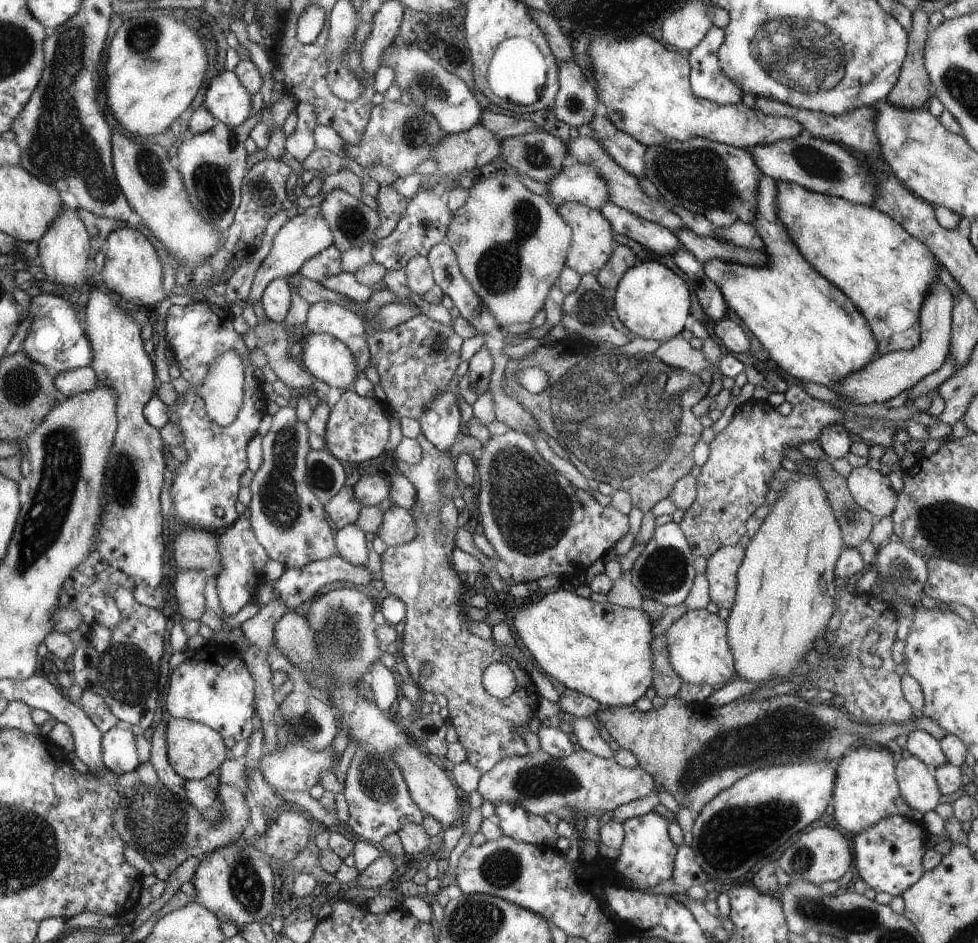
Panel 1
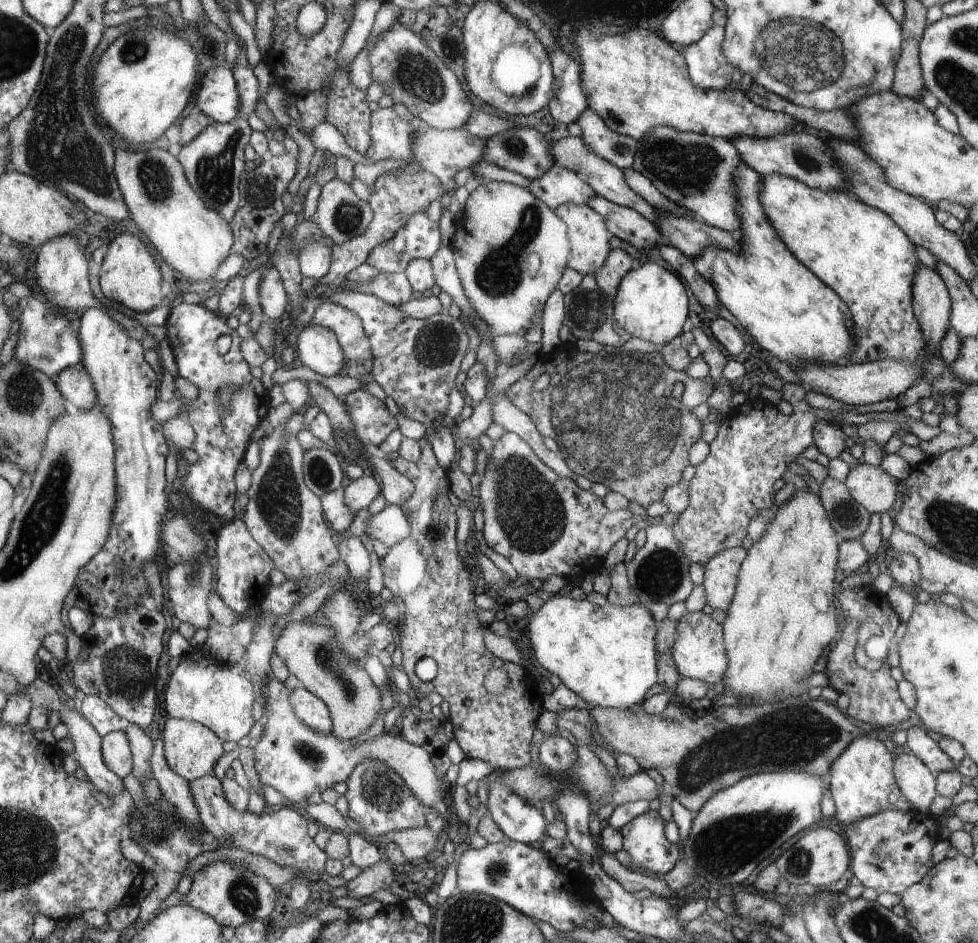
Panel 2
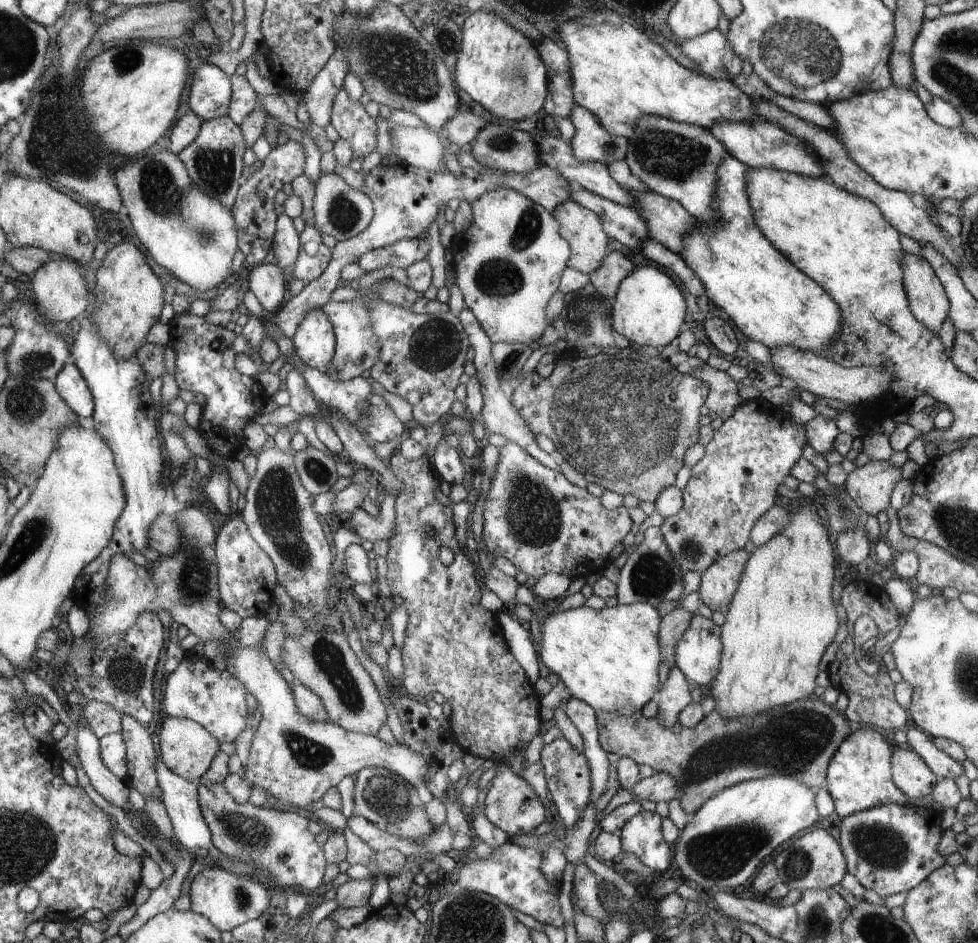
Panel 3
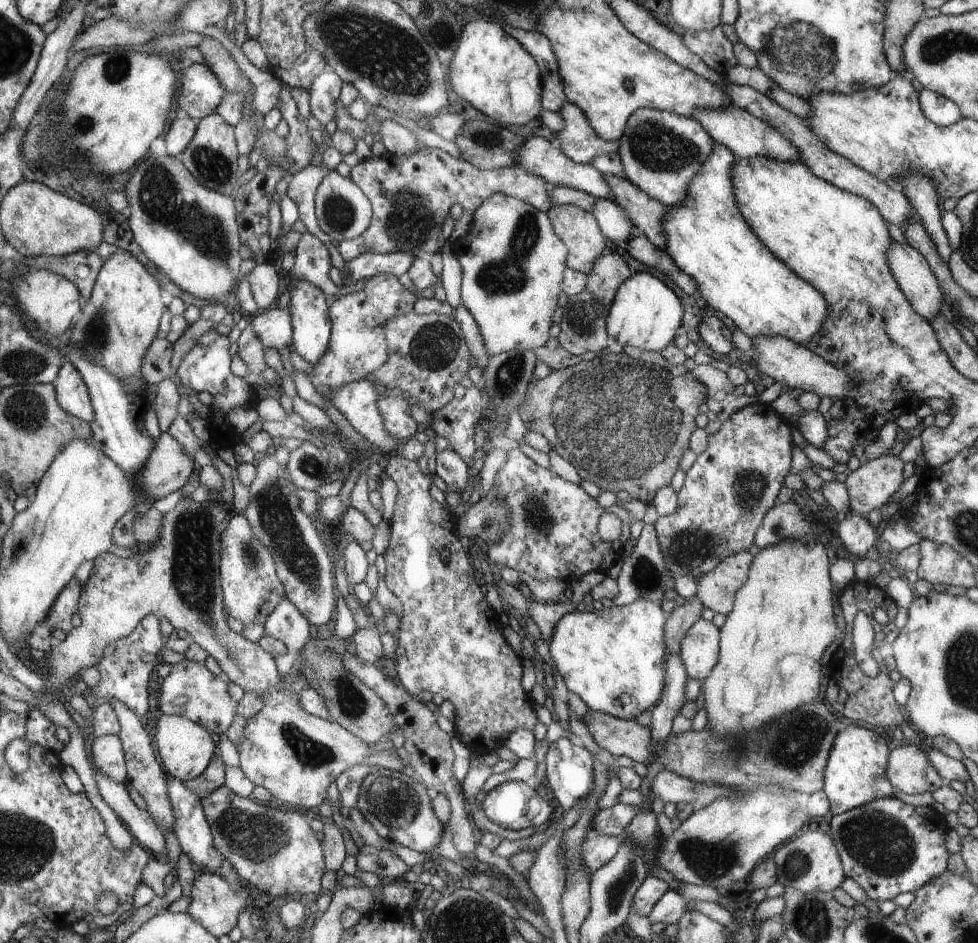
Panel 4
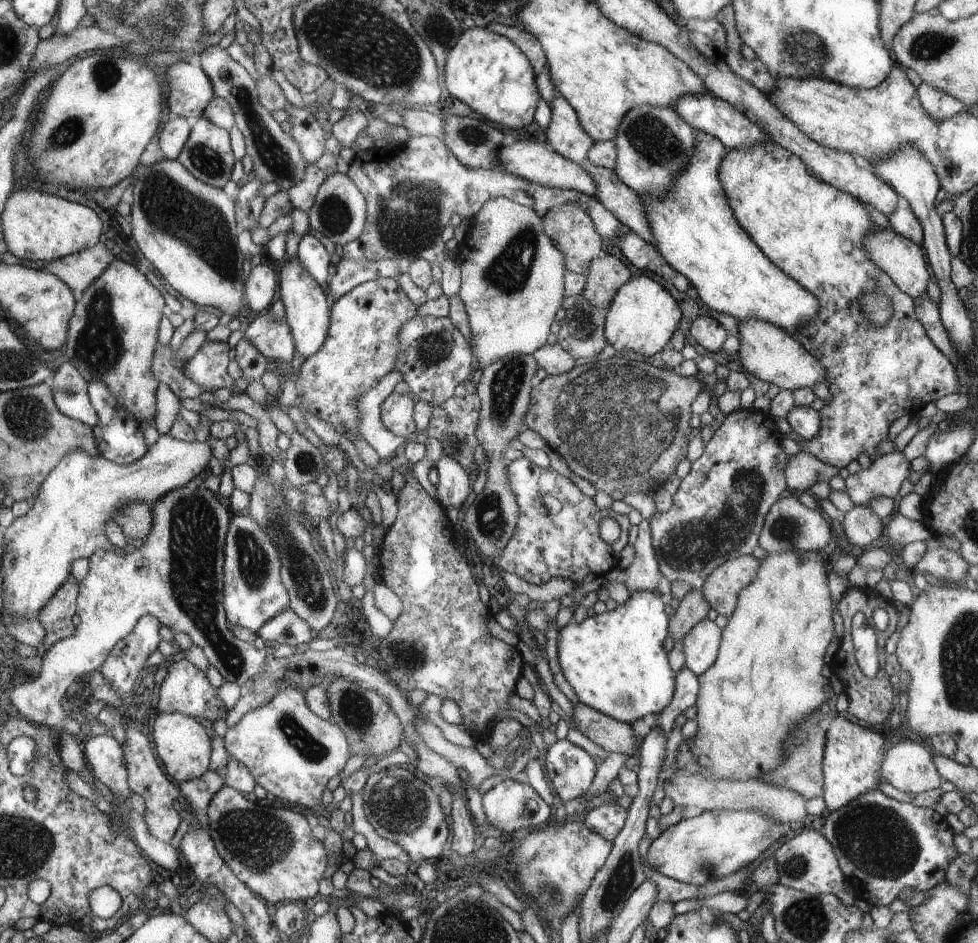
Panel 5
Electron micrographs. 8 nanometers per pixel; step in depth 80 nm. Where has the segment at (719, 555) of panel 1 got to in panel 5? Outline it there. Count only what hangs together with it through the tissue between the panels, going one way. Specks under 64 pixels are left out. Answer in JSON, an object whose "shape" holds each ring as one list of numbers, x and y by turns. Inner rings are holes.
{"shape":[[752,555,724,562,704,582,702,594,718,615,730,617,738,609,739,594,755,582,759,561]]}

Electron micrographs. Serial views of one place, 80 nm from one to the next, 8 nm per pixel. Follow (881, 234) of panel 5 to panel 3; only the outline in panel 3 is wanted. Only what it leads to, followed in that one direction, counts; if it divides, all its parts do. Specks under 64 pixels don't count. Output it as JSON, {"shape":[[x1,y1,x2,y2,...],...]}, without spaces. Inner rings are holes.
{"shape":[[906,253,902,260,903,282,909,309,933,333,949,316,949,300,929,262,920,255]]}

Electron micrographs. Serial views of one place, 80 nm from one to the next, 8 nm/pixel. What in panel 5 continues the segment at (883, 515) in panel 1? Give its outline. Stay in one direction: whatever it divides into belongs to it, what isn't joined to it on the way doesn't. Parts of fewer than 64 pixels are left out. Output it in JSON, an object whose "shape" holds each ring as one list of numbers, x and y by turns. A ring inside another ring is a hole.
{"shape":[[902,452,882,455,872,461,868,469,861,469,850,474,846,481,846,493,854,506,868,506,870,501,881,496,894,498,900,490,904,480,910,476,911,462,904,458]]}

